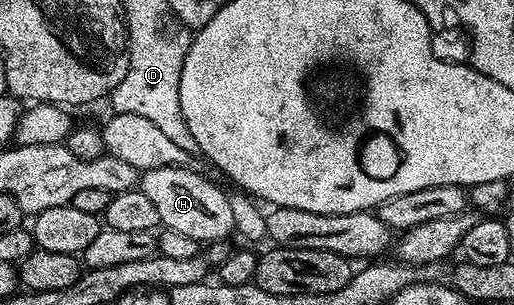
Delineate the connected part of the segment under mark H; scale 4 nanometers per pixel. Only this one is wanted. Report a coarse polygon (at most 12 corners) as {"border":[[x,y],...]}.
{"border":[[193,167],[147,169],[164,228],[198,243],[234,232],[230,194]]}

